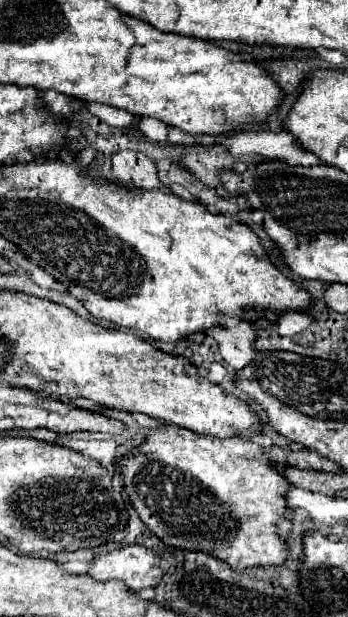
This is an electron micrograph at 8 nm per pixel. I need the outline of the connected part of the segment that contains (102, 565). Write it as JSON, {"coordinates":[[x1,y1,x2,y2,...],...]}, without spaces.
{"coordinates":[[134,544,98,556,92,562,88,576,92,576,98,582,116,578,128,584,130,590,138,592,144,588,158,586,158,582,164,576,164,570,162,570,162,560,154,550]]}

